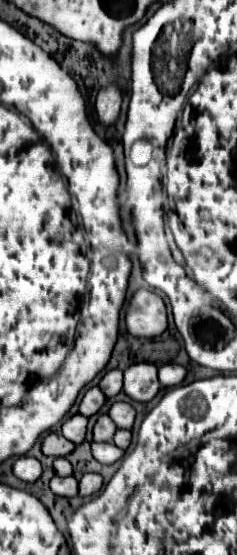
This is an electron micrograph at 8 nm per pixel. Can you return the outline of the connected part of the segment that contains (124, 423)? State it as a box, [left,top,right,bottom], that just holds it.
[108,402,136,430]

